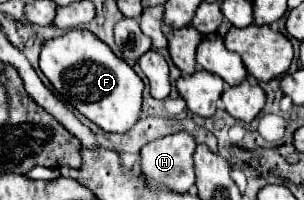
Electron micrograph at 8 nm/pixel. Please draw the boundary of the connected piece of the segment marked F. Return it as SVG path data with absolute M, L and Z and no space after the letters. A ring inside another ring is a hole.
M73 29L61 37L45 41L39 55L39 69L65 103L75 107L103 131L127 133L139 121L145 83L123 59L91 35L91 31Z

